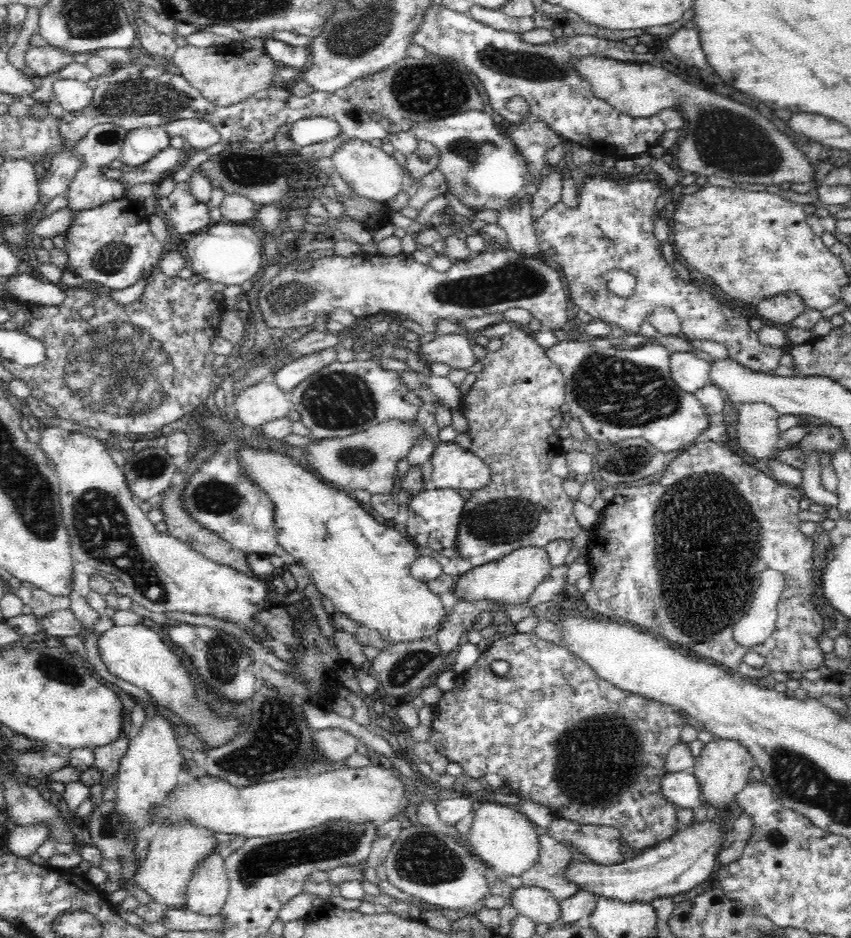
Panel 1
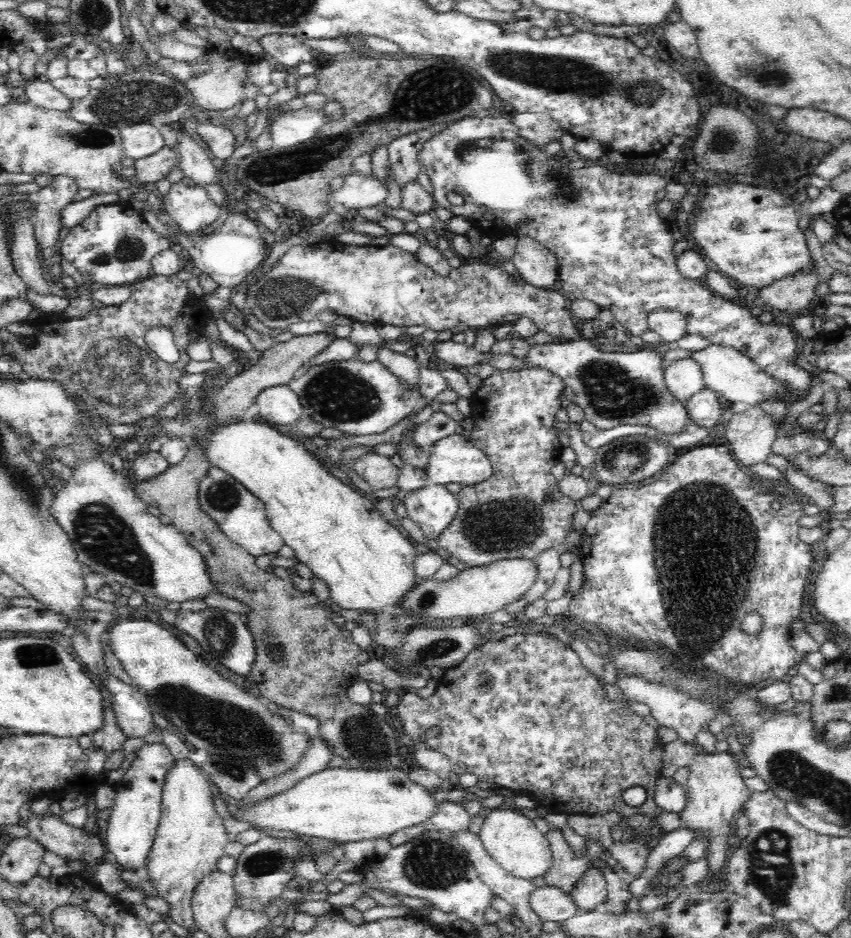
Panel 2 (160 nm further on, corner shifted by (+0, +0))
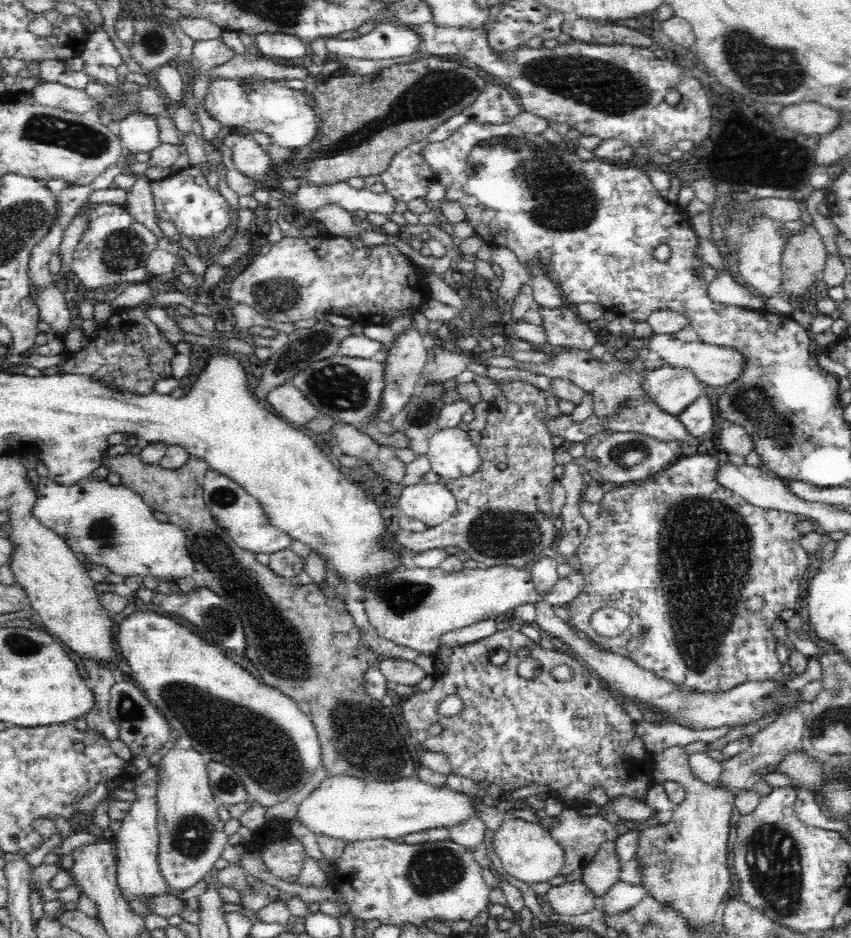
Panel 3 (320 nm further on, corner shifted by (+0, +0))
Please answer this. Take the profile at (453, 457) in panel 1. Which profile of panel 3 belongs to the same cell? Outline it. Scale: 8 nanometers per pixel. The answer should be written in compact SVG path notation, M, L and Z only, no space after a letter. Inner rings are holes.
M457 426L438 430L426 452L432 471L446 480L475 473L482 462L479 450L470 440L468 431Z

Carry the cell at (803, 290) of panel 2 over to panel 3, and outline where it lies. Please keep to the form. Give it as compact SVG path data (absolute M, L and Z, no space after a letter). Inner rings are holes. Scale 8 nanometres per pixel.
M808 224L800 232L794 231L788 237L781 260L782 294L788 298L804 295L814 283L816 274L825 267L827 256L828 251L815 225Z

